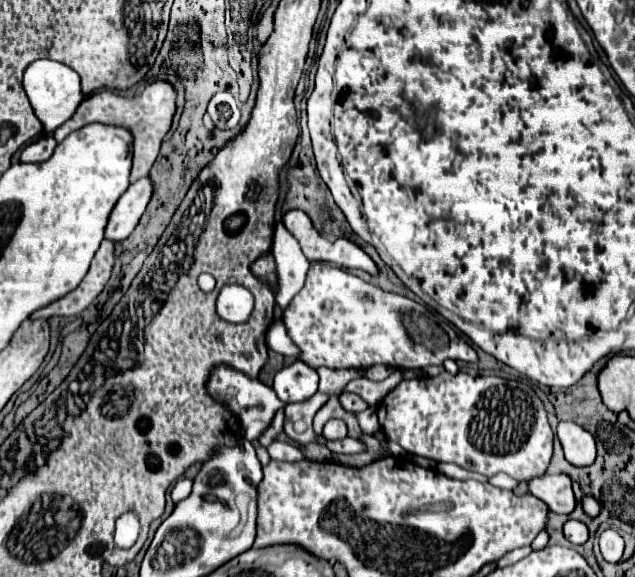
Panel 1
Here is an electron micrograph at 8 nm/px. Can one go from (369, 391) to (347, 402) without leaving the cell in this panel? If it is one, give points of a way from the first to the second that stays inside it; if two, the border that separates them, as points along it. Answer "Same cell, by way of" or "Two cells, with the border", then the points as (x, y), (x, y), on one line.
Two cells, with the border (343, 391), (357, 393), (358, 395), (360, 395), (360, 397), (362, 397), (362, 399), (364, 399), (364, 401), (366, 401), (366, 403), (369, 406)

